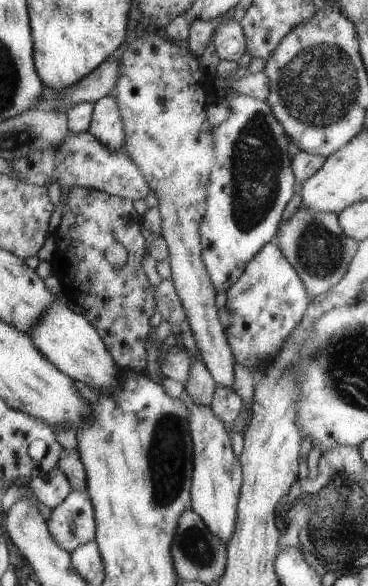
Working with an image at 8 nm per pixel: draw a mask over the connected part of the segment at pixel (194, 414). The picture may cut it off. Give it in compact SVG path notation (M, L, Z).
M185 393L181 395L189 407L190 432L195 444L194 482L192 483L192 500L194 510L202 515L203 521L223 541L229 545L231 537L238 526L238 503L244 482L240 456L235 455L231 435L225 423L213 413L211 407L195 403L195 397Z

